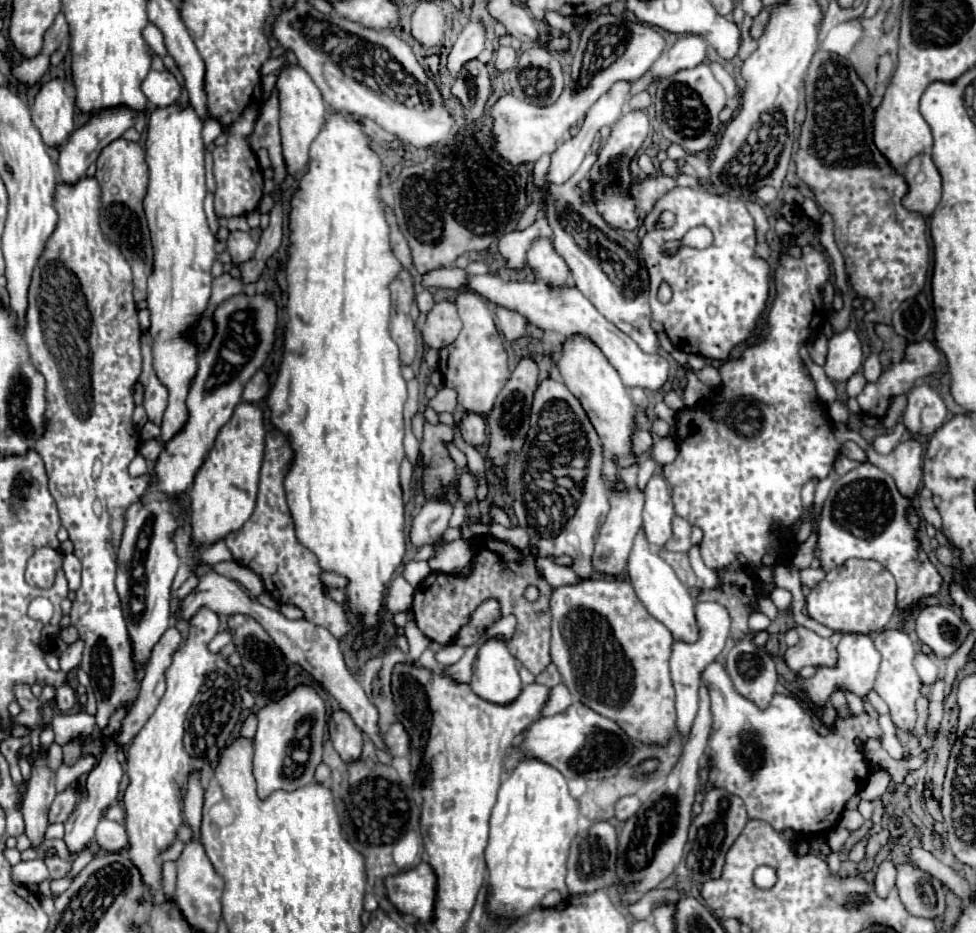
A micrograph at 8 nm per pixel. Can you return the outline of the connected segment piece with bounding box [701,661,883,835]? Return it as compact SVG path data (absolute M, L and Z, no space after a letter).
M713 661L705 669L701 681L709 687L711 711L713 711L713 729L705 749L705 755L713 765L709 773L709 781L715 787L725 787L729 793L741 797L747 805L749 819L767 821L779 833L783 829L795 829L805 835L815 835L827 829L835 829L847 799L859 791L861 781L865 781L869 775L869 763L863 751L853 741L855 737L863 741L867 741L869 737L881 737L883 733L877 721L871 719L867 713L861 713L859 717L847 717L847 719L837 717L835 729L829 729L827 735L821 737L819 733L813 731L809 709L805 709L803 703L797 701L795 697L775 695L767 709L759 709L755 703L735 693L735 687L731 685L725 667L717 661Z

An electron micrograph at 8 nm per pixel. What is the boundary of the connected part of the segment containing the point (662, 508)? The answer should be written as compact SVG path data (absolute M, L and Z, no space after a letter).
M653 475L645 485L645 507L643 507L643 529L651 545L661 547L671 537L673 501L669 485L663 475Z

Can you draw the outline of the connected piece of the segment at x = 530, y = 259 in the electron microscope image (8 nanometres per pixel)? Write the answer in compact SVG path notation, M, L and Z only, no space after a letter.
M537 239L527 253L527 263L533 269L533 275L549 287L563 287L569 283L569 267L563 257L555 253L551 239Z

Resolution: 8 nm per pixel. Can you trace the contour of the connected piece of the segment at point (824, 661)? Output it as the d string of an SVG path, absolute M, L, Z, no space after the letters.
M799 625L799 643L789 647L783 655L787 667L791 671L801 671L807 665L835 665L837 657L837 643L841 633L833 633L831 637L819 637L817 633Z

